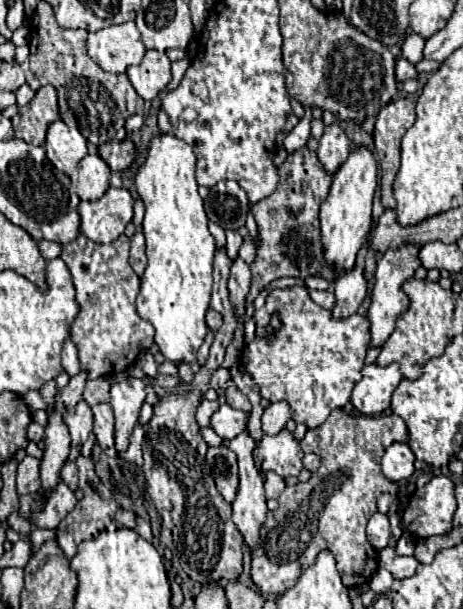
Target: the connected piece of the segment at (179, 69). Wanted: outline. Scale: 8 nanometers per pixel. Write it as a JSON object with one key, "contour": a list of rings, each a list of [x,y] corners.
{"contour":[[[183,58],[183,60],[179,60],[179,62],[173,62],[173,64],[171,64],[173,78],[171,78],[171,82],[167,84],[167,88],[169,88],[169,90],[173,90],[173,88],[181,82],[181,78],[183,78],[183,74],[185,74],[187,66],[189,66],[189,58]]]}

